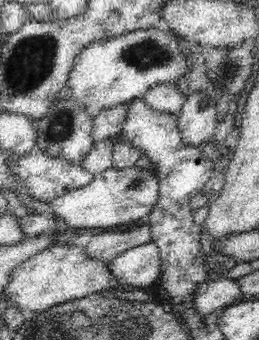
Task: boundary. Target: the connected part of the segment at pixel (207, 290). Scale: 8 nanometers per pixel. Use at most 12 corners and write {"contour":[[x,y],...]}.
{"contour":[[220,277],[199,284],[197,314],[243,299],[239,280]]}

